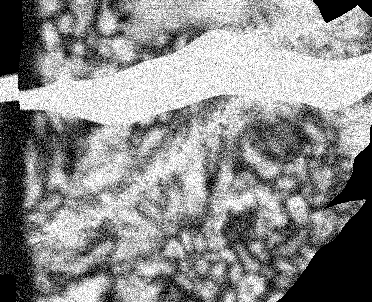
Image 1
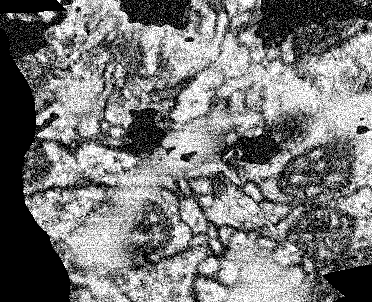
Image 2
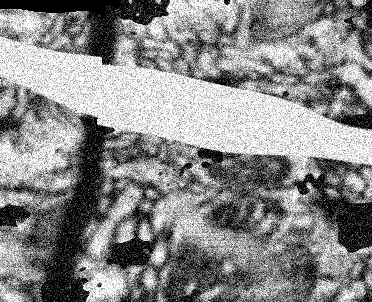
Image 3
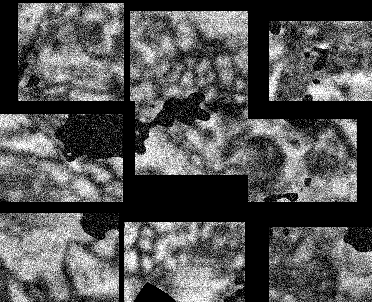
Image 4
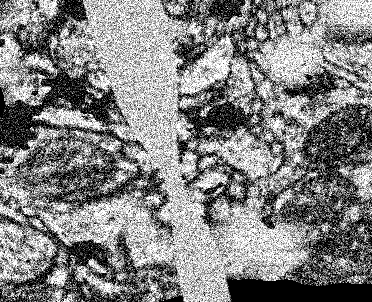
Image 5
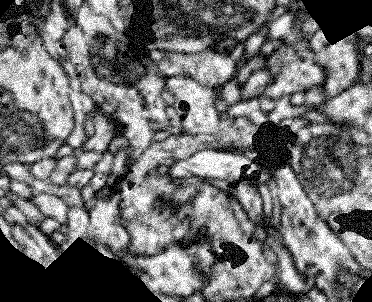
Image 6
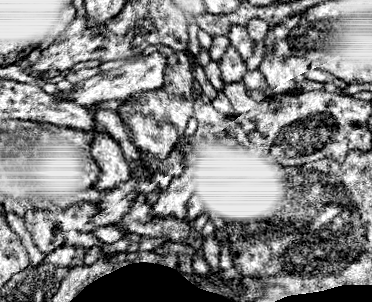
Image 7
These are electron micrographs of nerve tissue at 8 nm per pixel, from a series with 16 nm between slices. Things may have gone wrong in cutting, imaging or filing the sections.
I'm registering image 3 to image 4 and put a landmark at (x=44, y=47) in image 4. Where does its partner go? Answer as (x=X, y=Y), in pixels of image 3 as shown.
(x=26, y=116)

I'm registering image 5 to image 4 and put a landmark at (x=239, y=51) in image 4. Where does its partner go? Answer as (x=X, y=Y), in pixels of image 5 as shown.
(x=303, y=5)

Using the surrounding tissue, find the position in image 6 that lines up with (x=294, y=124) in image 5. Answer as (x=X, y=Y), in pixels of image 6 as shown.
(x=143, y=102)

